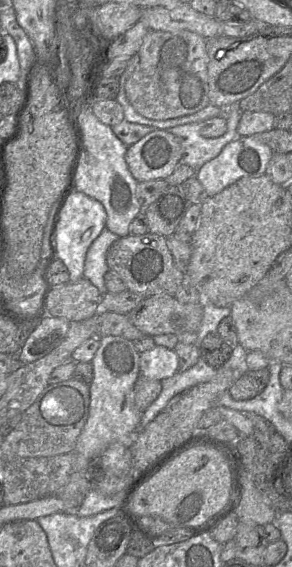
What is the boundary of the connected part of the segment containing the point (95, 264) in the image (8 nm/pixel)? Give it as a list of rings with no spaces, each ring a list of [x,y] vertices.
[[[104,228],[86,254],[84,277],[95,285],[102,295],[106,293],[104,276],[109,270],[106,261],[107,251],[119,238],[118,235]]]

